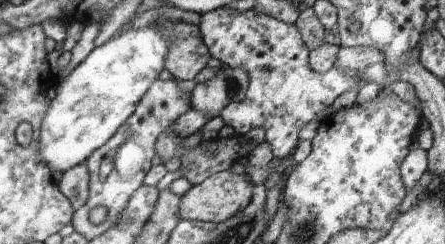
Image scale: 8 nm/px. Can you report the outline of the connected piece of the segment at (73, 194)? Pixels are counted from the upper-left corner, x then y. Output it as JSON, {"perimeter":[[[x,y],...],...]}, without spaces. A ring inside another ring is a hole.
{"perimeter":[[[85,163],[66,170],[58,183],[58,189],[67,197],[74,210],[88,201],[90,174]]]}

